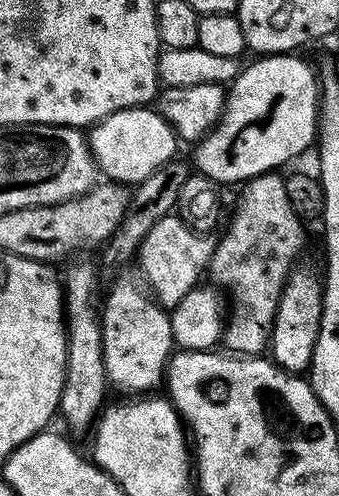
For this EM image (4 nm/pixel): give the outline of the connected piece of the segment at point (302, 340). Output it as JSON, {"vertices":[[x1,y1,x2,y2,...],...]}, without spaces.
{"vertices":[[301,266,292,269,291,277,283,288,283,295,279,297,279,307,275,313,275,323,271,325,269,339,271,361,282,370,298,375,311,369,313,348,317,344,319,321,323,311,323,283,320,275,315,275,307,266]]}

